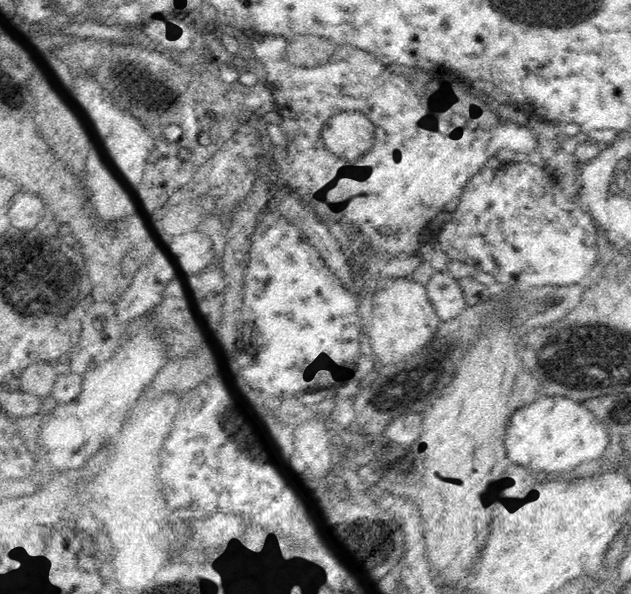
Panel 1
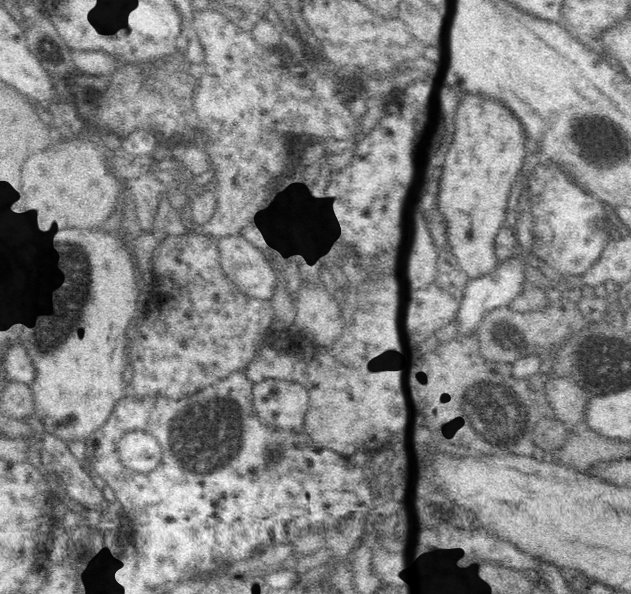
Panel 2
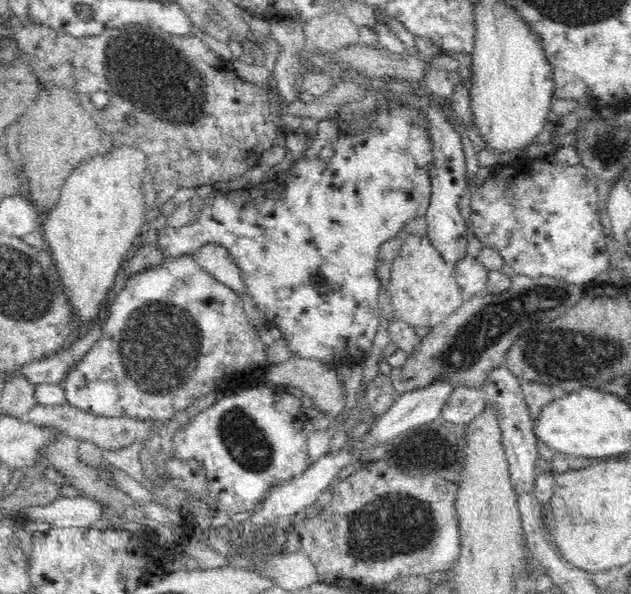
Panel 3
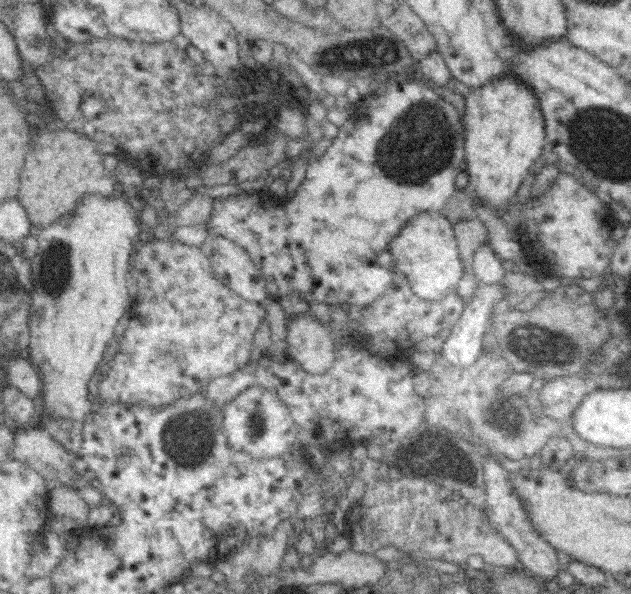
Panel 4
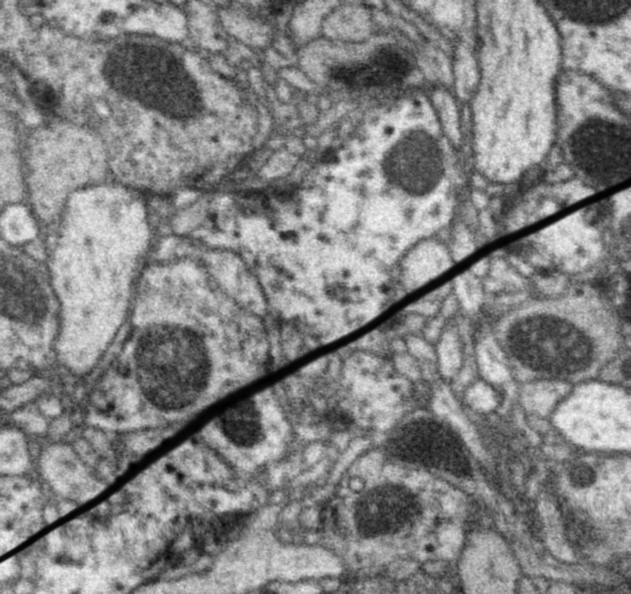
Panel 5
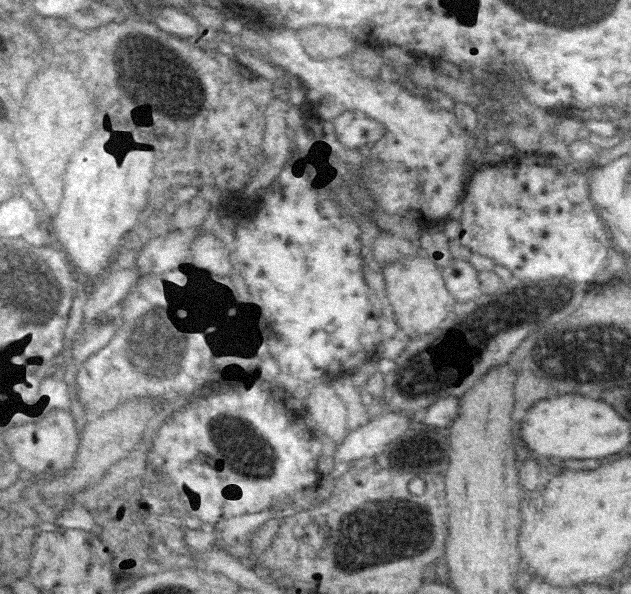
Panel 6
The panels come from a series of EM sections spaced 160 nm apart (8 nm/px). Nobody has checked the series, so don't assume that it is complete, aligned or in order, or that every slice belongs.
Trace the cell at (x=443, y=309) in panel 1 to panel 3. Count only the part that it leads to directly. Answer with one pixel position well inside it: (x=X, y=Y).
(x=471, y=275)

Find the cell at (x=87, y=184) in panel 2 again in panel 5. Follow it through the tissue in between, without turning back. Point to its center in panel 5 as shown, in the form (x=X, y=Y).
(x=62, y=157)

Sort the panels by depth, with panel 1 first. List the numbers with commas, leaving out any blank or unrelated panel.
1, 6, 3, 5, 4, 2

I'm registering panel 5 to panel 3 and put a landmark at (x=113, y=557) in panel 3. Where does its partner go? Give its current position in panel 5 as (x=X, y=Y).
(x=109, y=550)

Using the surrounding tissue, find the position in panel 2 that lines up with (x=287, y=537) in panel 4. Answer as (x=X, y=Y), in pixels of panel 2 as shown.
(x=304, y=537)

